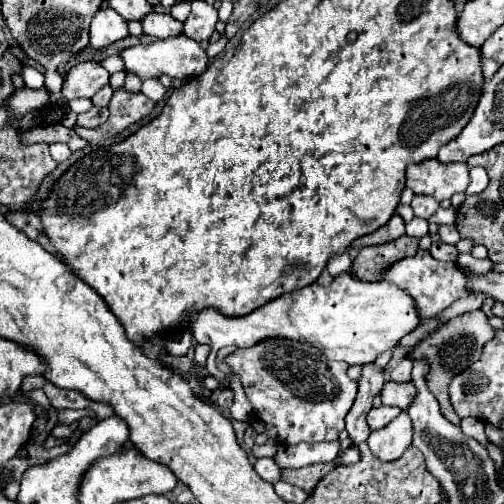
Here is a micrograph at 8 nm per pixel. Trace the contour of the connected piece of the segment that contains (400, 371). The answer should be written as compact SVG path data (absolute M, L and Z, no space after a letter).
M410 358L400 360L398 366L394 366L392 370L388 370L388 376L392 380L404 380L404 382L408 382L410 380Z

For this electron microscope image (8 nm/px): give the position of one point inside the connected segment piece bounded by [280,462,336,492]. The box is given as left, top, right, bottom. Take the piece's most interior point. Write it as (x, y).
(306, 478)

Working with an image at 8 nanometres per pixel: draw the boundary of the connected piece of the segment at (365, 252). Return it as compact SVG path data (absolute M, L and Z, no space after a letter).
M400 236L394 242L368 246L358 252L358 256L352 262L352 272L362 280L378 280L378 274L390 266L390 262L396 262L398 258L416 254L418 250L418 238L412 236Z

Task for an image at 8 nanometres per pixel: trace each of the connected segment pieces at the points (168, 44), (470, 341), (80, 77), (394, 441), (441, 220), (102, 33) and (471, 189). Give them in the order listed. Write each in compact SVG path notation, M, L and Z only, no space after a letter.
M180 34L180 36L170 36L166 40L154 40L150 44L138 44L132 48L126 48L122 52L124 58L124 70L126 72L136 72L140 78L158 78L160 74L168 74L172 78L188 80L198 74L202 74L208 68L208 54L206 50L194 42L192 38Z
M482 310L470 312L470 314L462 314L458 318L448 320L448 324L444 324L440 330L436 330L430 338L422 340L410 354L410 358L430 358L430 374L426 376L428 388L430 392L436 396L436 400L440 402L440 412L444 418L448 418L454 426L460 426L460 418L454 414L450 400L448 400L448 382L454 374L458 374L458 370L464 370L470 362L476 362L480 358L482 346L494 338L494 328L488 324L488 318Z
M94 60L74 64L62 84L64 98L92 98L104 84L108 84L108 70Z
M402 412L394 422L380 430L372 430L368 436L368 446L372 454L384 462L398 460L404 450L412 444L412 422L406 412Z
M439 207L439 209L428 219L428 222L438 225L452 225L456 221L457 213L458 211L453 207L448 209Z
M100 8L90 24L90 46L92 48L106 48L122 38L128 36L126 20L110 10L110 8Z
M470 168L470 186L466 188L466 194L478 194L488 186L488 174L484 168Z

